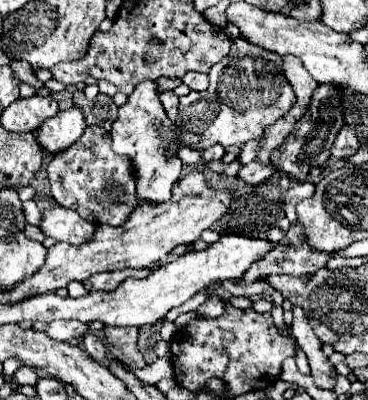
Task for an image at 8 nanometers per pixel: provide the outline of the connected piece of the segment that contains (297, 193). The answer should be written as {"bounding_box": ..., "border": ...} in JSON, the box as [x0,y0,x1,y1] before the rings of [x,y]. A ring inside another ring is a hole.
{"bounding_box":[285,182,315,224],"border":[[[303,182],[303,184],[293,184],[289,190],[287,190],[287,198],[285,198],[285,216],[291,224],[297,222],[297,216],[295,216],[295,206],[297,202],[305,200],[305,198],[311,198],[311,194],[315,192],[315,186],[311,182]]]}

